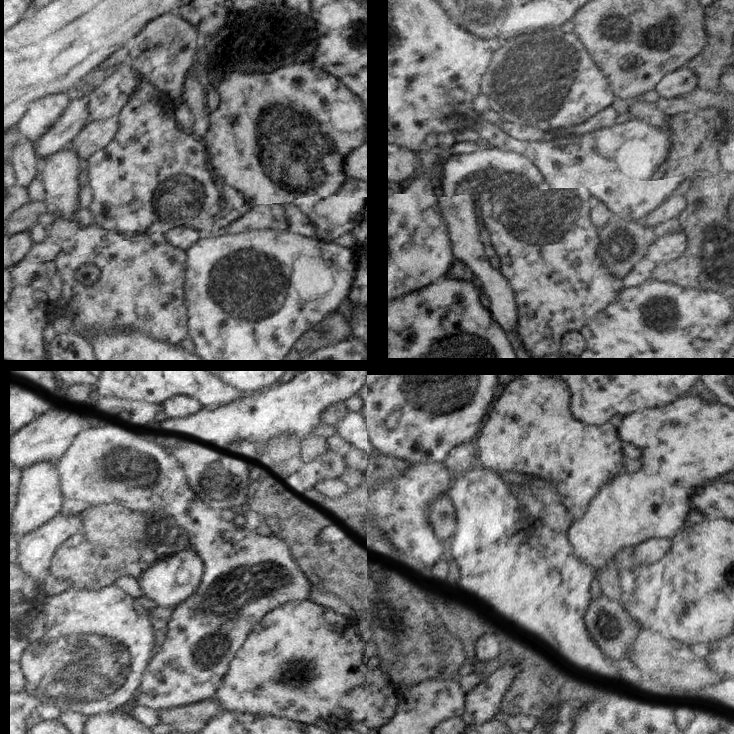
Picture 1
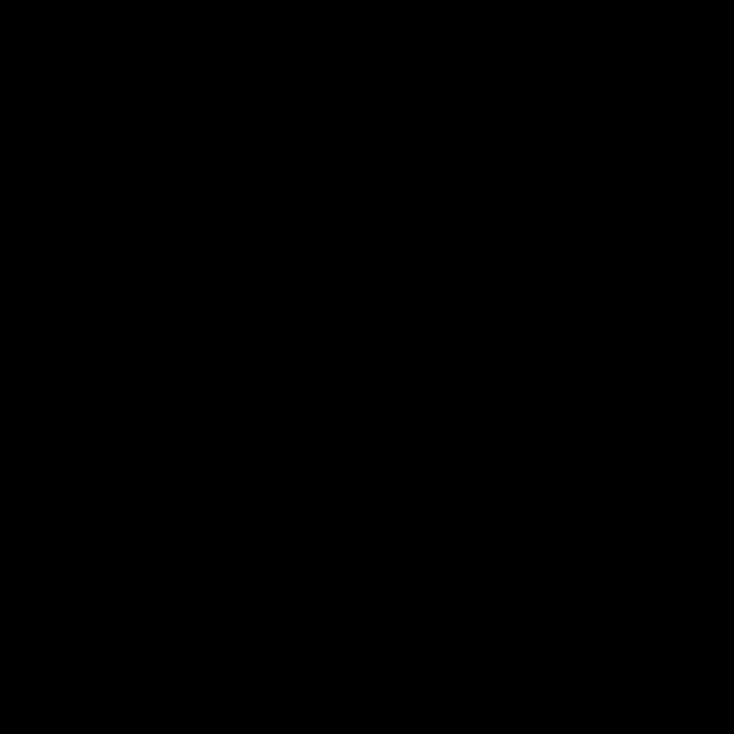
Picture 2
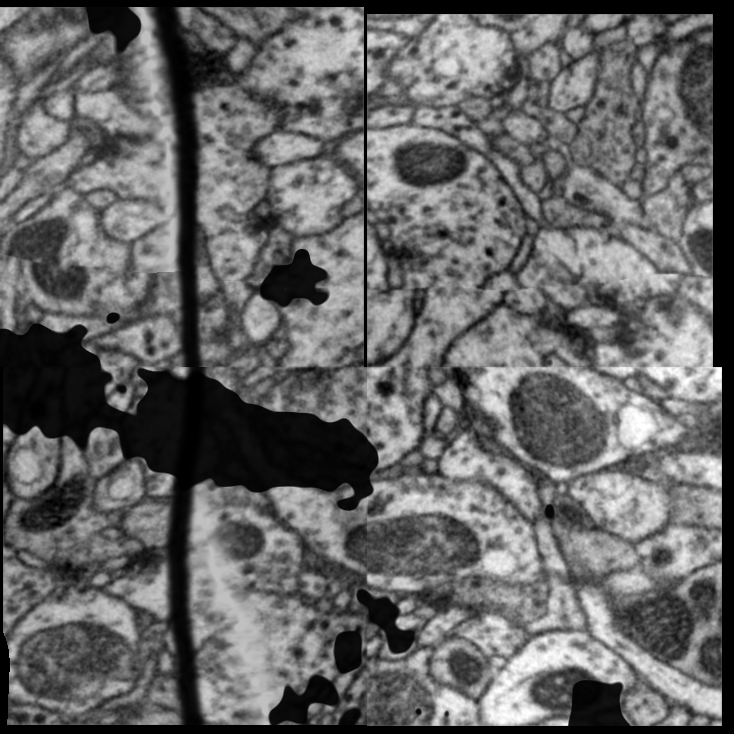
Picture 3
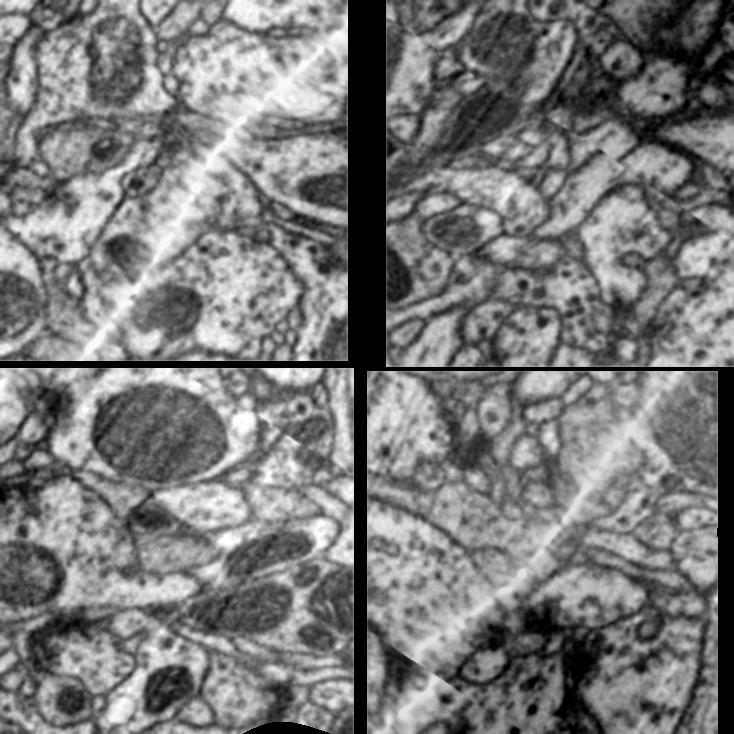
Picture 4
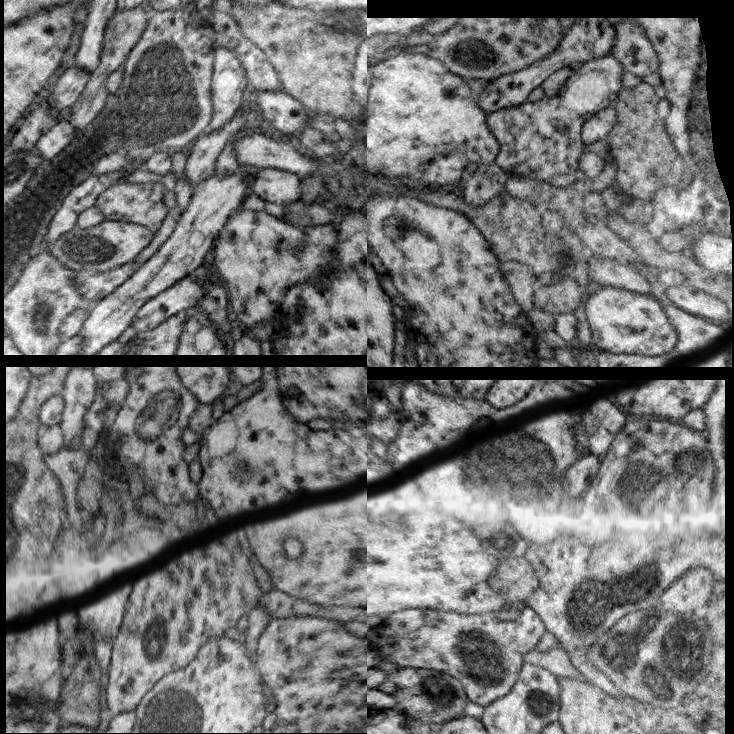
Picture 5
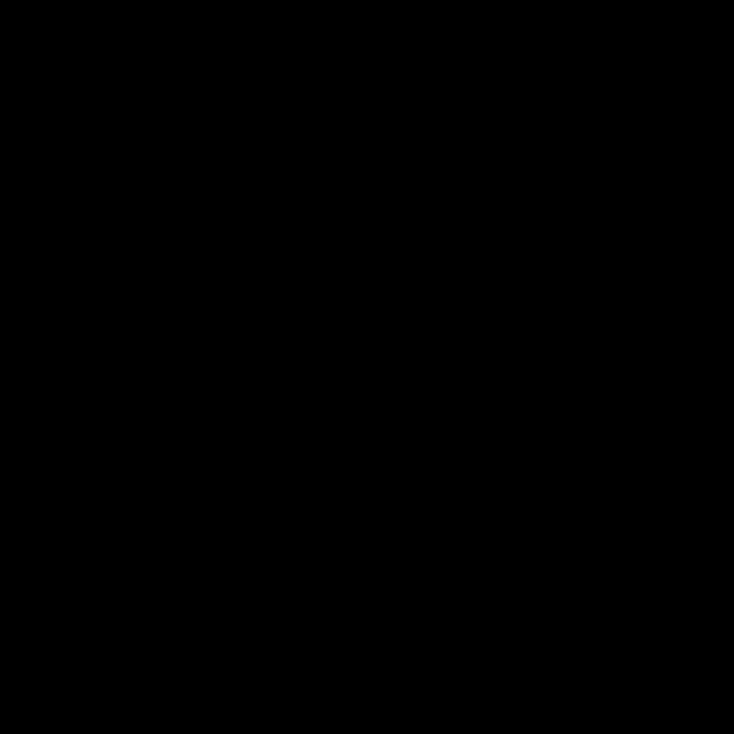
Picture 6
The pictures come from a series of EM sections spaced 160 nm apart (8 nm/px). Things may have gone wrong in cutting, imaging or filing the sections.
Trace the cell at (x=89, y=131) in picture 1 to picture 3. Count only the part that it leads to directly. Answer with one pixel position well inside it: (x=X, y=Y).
(x=37, y=136)

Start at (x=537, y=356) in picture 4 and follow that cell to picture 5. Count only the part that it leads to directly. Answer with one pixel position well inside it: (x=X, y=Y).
(x=150, y=425)

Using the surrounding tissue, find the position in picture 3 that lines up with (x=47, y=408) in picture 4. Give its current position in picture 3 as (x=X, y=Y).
(x=458, y=383)

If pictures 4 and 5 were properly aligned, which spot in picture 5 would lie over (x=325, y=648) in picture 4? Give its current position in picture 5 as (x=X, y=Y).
(x=661, y=708)

